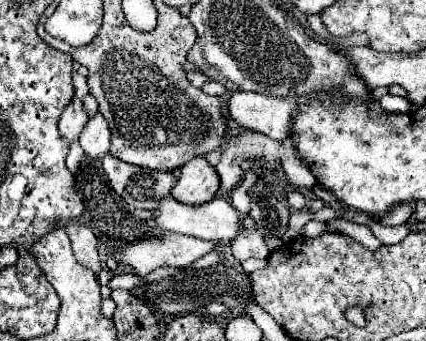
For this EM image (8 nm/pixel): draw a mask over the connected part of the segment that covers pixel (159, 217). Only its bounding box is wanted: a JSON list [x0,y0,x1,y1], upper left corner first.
[155,198,243,244]

